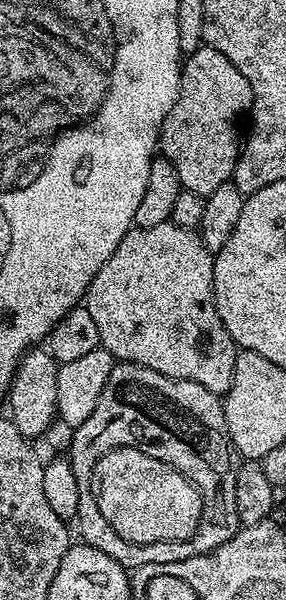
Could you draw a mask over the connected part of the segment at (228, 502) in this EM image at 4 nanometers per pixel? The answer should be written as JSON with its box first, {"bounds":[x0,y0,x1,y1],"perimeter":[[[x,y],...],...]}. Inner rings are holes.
{"bounds":[69,361,241,568],"perimeter":[[[116,361],[113,372],[109,372],[109,380],[105,380],[105,389],[101,391],[101,400],[97,400],[97,408],[93,408],[93,412],[89,415],[89,420],[85,420],[85,424],[75,427],[73,444],[69,451],[73,476],[77,476],[77,489],[81,491],[81,504],[79,505],[77,523],[79,522],[79,534],[83,537],[80,539],[86,545],[105,552],[105,556],[113,556],[113,560],[117,560],[124,568],[138,568],[147,566],[150,562],[153,564],[180,562],[189,558],[189,552],[193,552],[193,556],[204,554],[221,544],[225,544],[225,540],[232,538],[241,529],[239,517],[237,516],[237,496],[229,494],[229,498],[223,498],[225,488],[219,488],[219,490],[205,488],[205,492],[207,492],[207,508],[205,508],[205,512],[207,512],[209,520],[211,518],[215,518],[215,520],[201,526],[199,538],[195,538],[193,548],[171,544],[171,546],[157,546],[157,548],[137,550],[137,548],[129,548],[125,544],[125,540],[121,542],[119,534],[113,532],[109,528],[109,524],[101,518],[101,514],[93,510],[89,488],[87,488],[87,474],[89,474],[91,464],[95,462],[95,458],[103,450],[133,448],[133,444],[143,444],[143,450],[149,450],[151,454],[157,454],[157,456],[161,456],[165,460],[171,460],[181,470],[191,472],[191,474],[237,474],[239,471],[235,446],[231,443],[229,428],[225,424],[225,412],[223,411],[220,395],[209,392],[209,388],[201,388],[201,384],[193,384],[189,380],[177,380],[169,376],[161,376],[161,372],[153,372],[153,368],[145,368],[141,364]],[[227,516],[231,516],[231,522],[233,522],[231,528],[227,524],[227,520],[229,520]]]}

